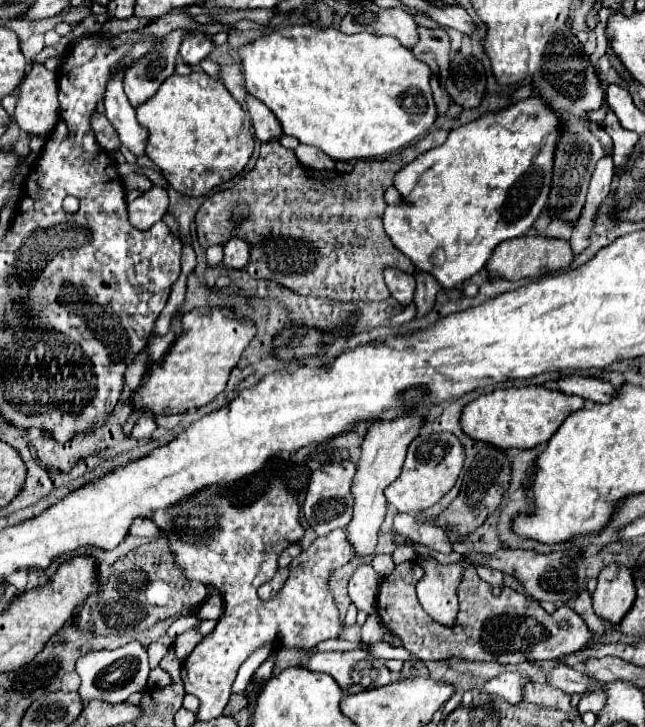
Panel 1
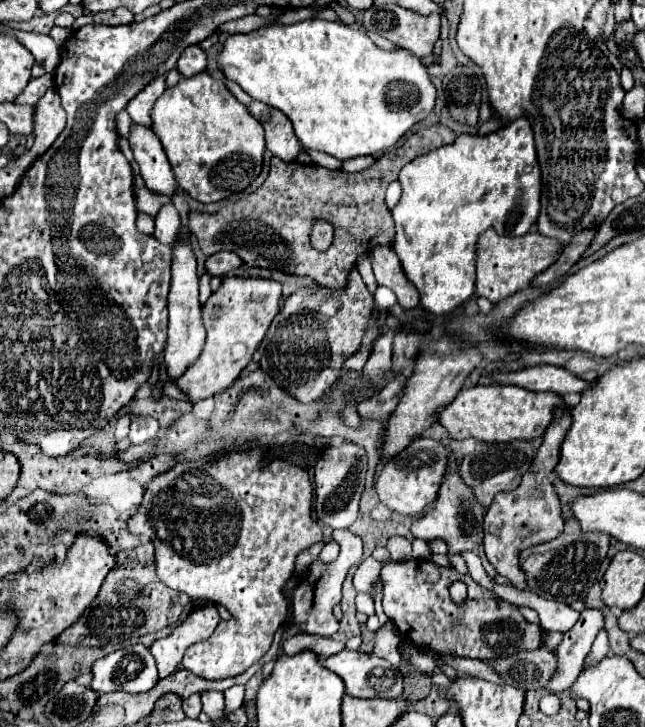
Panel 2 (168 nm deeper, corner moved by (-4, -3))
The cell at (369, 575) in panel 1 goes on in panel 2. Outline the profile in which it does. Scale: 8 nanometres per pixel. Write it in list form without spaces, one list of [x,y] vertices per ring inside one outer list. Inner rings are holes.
[[[366,558],[358,568],[356,568],[356,574],[354,574],[354,586],[358,592],[366,592],[366,594],[372,594],[372,584],[374,580],[380,576],[380,570],[384,568],[384,562],[378,562],[374,558]]]

